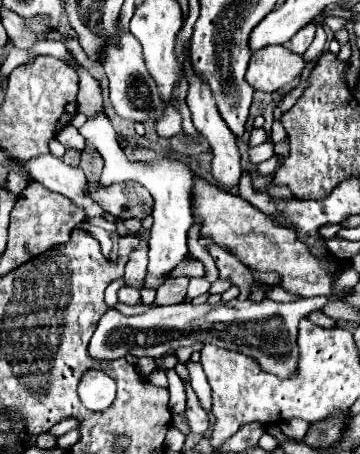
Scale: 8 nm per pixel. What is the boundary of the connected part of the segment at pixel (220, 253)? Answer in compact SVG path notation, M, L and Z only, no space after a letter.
M210 244L206 246L208 254L214 258L218 270L220 270L220 278L222 280L230 280L234 286L240 288L240 298L248 298L250 292L252 292L252 286L258 284L252 276L252 270L246 268L236 256L230 256L224 248L216 246L216 244Z

